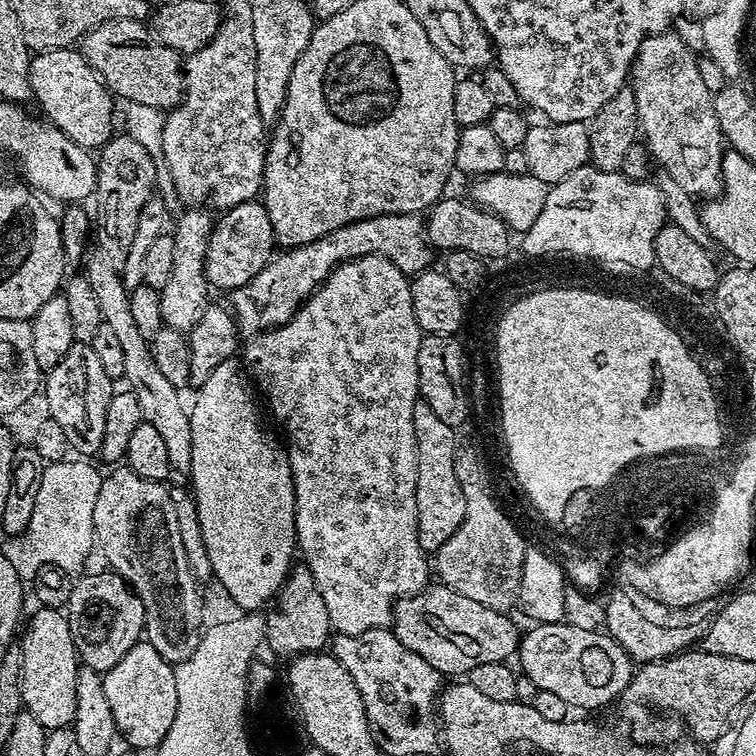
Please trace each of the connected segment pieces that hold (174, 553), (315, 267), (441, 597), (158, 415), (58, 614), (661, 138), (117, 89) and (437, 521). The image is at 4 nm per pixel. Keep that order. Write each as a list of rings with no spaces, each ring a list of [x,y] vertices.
[[[116,466],[109,472],[112,473],[109,476],[107,473],[101,479],[98,502],[94,502],[94,540],[98,552],[108,559],[107,567],[127,580],[138,598],[142,598],[147,643],[152,644],[168,664],[178,665],[194,654],[206,619],[204,600],[200,597],[201,585],[190,574],[186,548],[182,546],[182,534],[178,534],[178,518],[174,514],[174,502],[170,502],[169,485],[159,480],[142,478],[127,466]]]
[[[419,215],[371,216],[350,222],[309,244],[281,251],[268,261],[265,268],[258,270],[258,274],[254,274],[246,286],[231,289],[230,311],[236,319],[241,337],[259,336],[269,328],[281,328],[287,320],[291,320],[304,301],[316,293],[339,264],[357,260],[359,256],[381,256],[405,274],[415,274],[430,267],[433,263],[432,254],[434,248],[429,243],[428,229]]]
[[[429,586],[412,596],[401,596],[397,600],[394,609],[394,631],[402,646],[414,650],[418,658],[426,658],[426,662],[430,662],[434,670],[442,674],[466,674],[474,670],[474,666],[482,666],[482,662],[508,662],[517,655],[522,632],[521,629],[516,629],[512,618],[511,615],[498,610],[490,610],[490,606],[482,606],[482,602],[474,602],[474,598],[466,598],[466,594],[458,594],[443,586]]]
[[[103,254],[89,255],[86,260],[88,266],[82,270],[83,276],[90,282],[98,306],[102,310],[102,318],[106,326],[111,326],[112,332],[119,339],[120,348],[124,351],[123,379],[128,380],[127,387],[138,398],[138,406],[142,406],[143,423],[154,426],[166,445],[166,455],[170,457],[170,466],[177,477],[187,477],[192,470],[194,458],[194,438],[190,434],[190,412],[186,407],[181,393],[169,380],[163,376],[158,362],[154,362],[154,354],[149,340],[142,338],[134,317],[130,311],[130,289],[124,284],[121,269],[115,268]]]
[[[40,606],[36,610],[29,620],[27,617],[18,640],[22,654],[20,703],[23,711],[38,718],[45,730],[67,728],[74,718],[74,682],[78,667],[74,638],[70,638],[68,617],[60,608]]]
[[[669,30],[666,32],[657,32],[654,36],[646,37],[642,42],[642,46],[638,50],[636,59],[632,62],[630,87],[632,93],[636,95],[636,101],[638,102],[638,118],[640,119],[639,131],[642,133],[643,139],[646,141],[646,147],[653,161],[655,161],[663,171],[668,172],[670,178],[674,178],[674,182],[678,182],[678,186],[682,186],[682,190],[686,190],[694,198],[700,198],[700,196],[704,196],[703,198],[711,198],[717,195],[722,187],[722,162],[724,161],[724,153],[726,151],[724,131],[720,129],[718,114],[714,114],[714,106],[712,105],[714,92],[713,89],[706,86],[706,82],[702,78],[698,56],[695,56],[695,54],[688,49],[688,44],[682,37],[675,36],[674,33],[675,31]]]
[[[115,20],[100,24],[80,39],[78,50],[84,55],[86,62],[90,62],[113,97],[120,99],[121,96],[128,104],[138,103],[171,110],[184,96],[184,60],[181,53],[170,50],[170,46],[166,46],[166,42],[162,42],[147,23],[139,20]]]
[[[417,399],[414,406],[414,438],[416,439],[416,501],[418,502],[418,542],[425,554],[434,554],[462,525],[466,518],[466,498],[462,494],[462,486],[454,474],[454,454],[458,445],[457,429],[446,426],[425,400]]]

